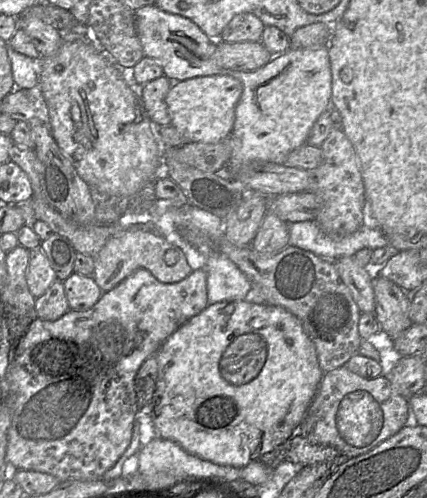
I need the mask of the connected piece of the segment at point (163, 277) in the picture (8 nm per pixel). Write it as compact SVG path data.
M135 229L122 231L112 237L94 257L93 277L103 292L110 291L140 268L148 270L162 283L177 283L192 273L185 253L153 231Z

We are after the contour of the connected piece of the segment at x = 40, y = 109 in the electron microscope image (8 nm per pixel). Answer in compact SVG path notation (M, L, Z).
M40 88L14 89L1 101L1 113L28 123L38 118L49 123L48 107Z

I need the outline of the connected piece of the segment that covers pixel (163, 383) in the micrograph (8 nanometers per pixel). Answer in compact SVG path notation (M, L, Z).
M225 300L207 305L200 313L174 331L156 352L158 376L156 389L149 406L157 436L170 440L190 455L214 464L243 468L262 455L271 452L296 433L313 401L324 372L320 368L316 348L304 331L299 319L286 309L269 304L255 304L246 300Z

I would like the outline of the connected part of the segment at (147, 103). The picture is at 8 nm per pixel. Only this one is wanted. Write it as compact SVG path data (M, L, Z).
M165 76L154 79L141 86L141 99L145 110L153 123L159 126L171 124L166 96L171 88L169 79Z

